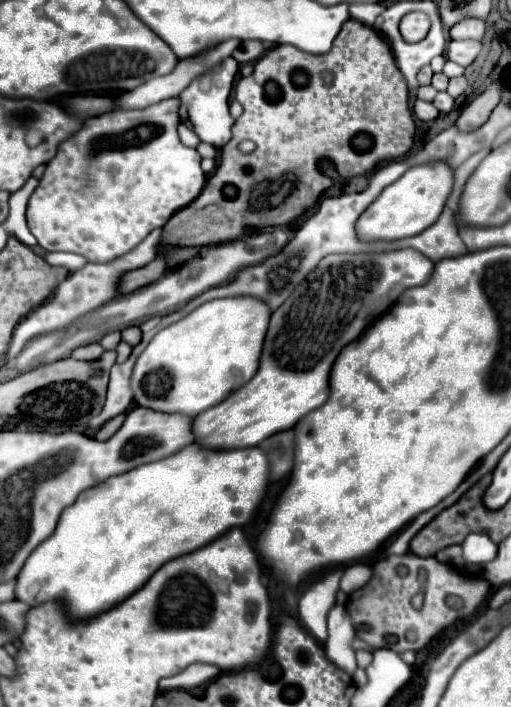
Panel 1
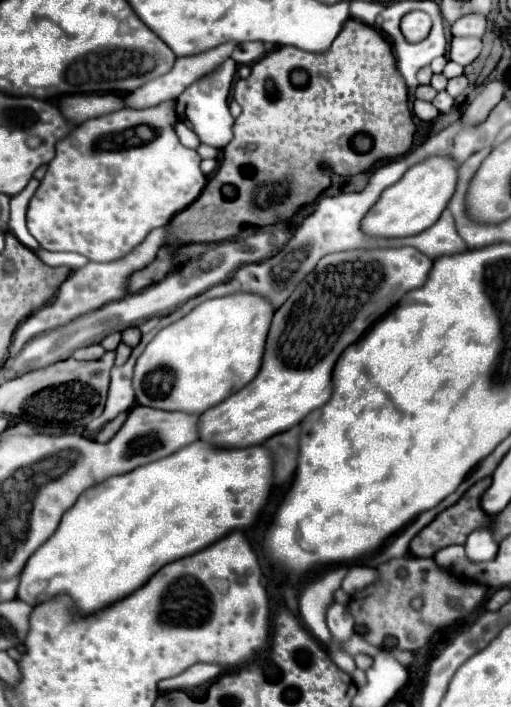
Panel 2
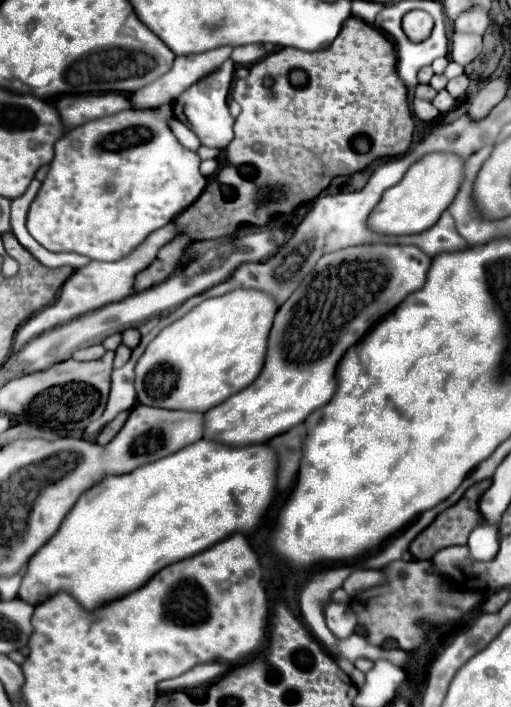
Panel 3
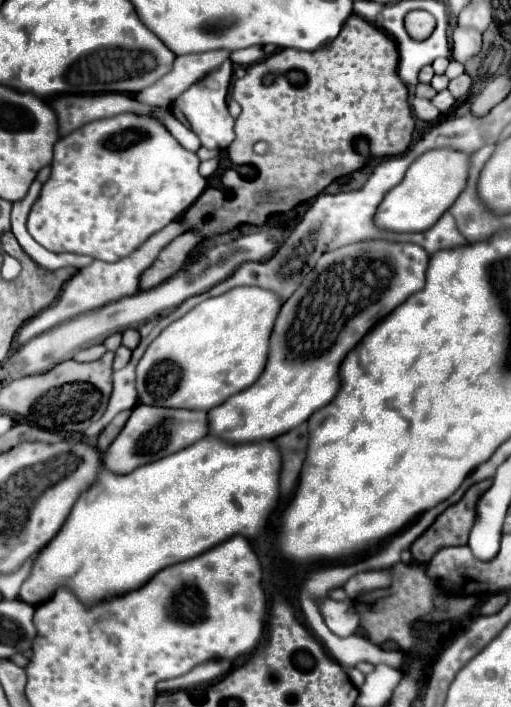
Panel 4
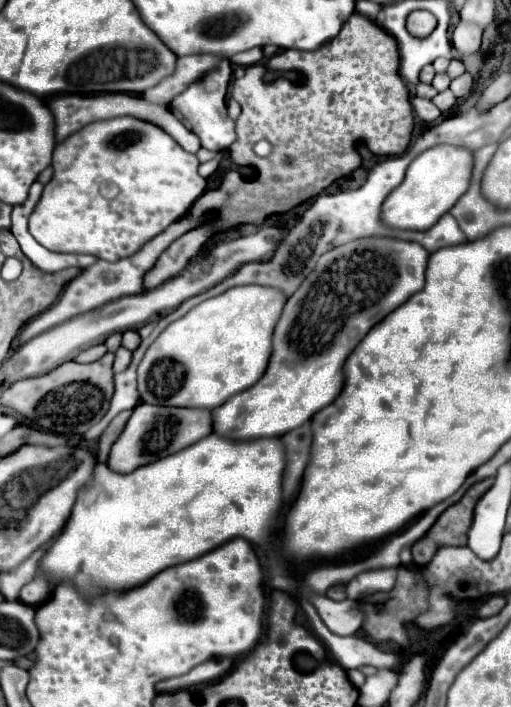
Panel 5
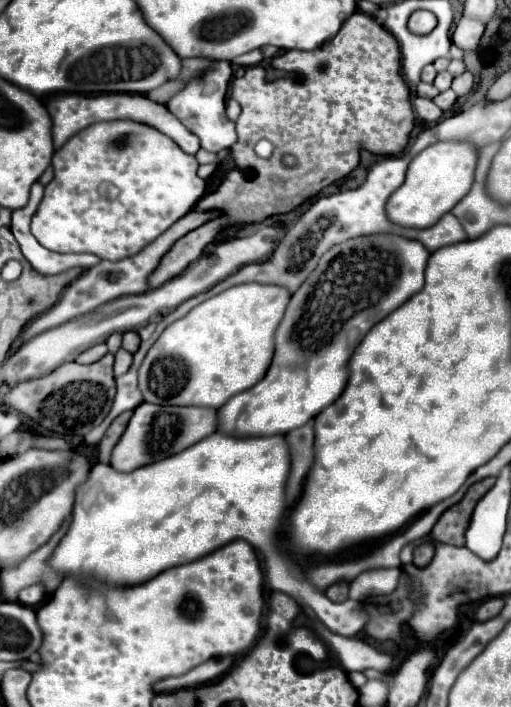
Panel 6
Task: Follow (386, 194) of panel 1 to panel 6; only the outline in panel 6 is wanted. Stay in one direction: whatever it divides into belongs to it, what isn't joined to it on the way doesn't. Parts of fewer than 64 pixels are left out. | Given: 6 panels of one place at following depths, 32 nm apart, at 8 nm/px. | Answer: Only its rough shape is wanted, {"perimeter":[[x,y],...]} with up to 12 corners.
{"perimeter":[[440,140],[408,166],[388,218],[428,228],[470,190],[478,148]]}

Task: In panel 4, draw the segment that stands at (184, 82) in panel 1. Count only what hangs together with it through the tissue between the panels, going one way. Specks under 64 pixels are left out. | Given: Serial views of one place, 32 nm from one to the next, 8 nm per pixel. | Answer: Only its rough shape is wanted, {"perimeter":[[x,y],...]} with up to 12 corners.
{"perimeter":[[228,52],[178,56],[174,70],[138,92],[166,108],[188,86],[218,68]]}

